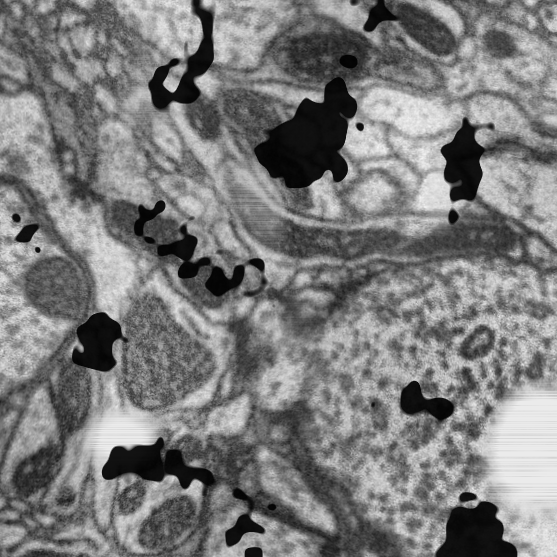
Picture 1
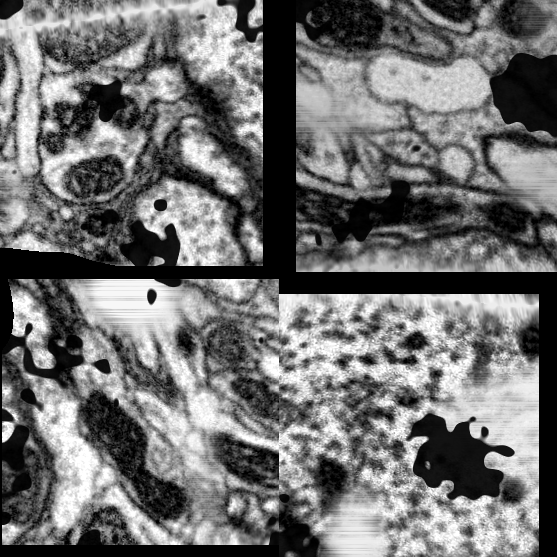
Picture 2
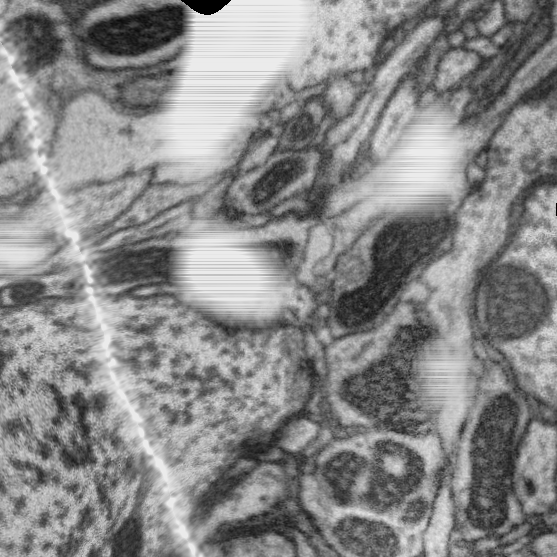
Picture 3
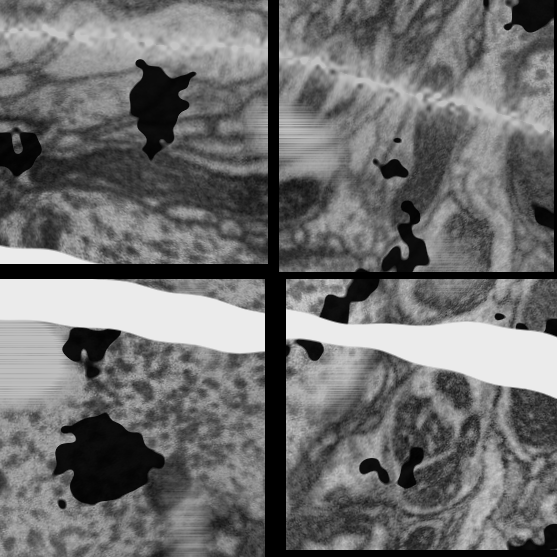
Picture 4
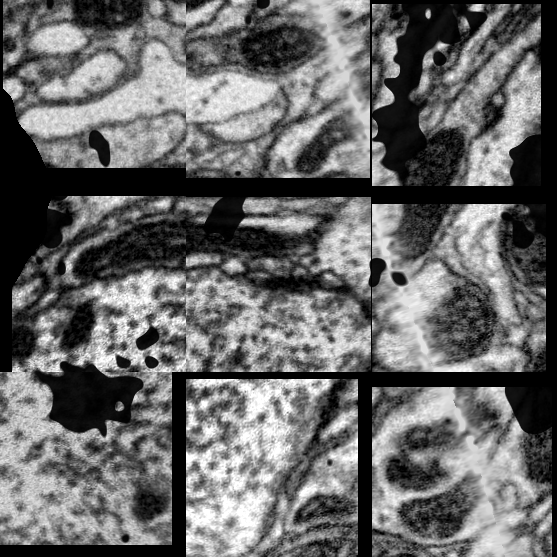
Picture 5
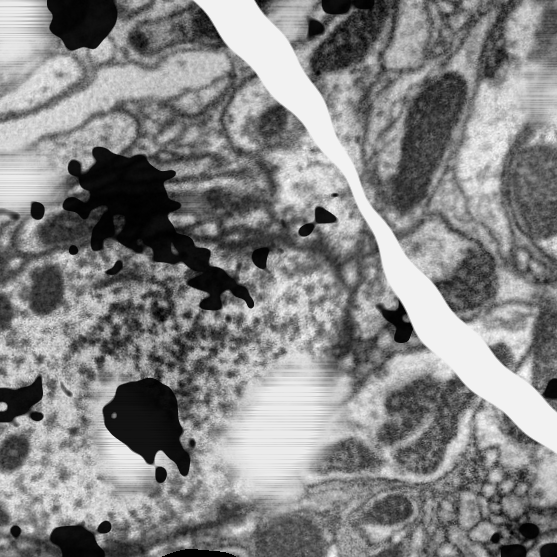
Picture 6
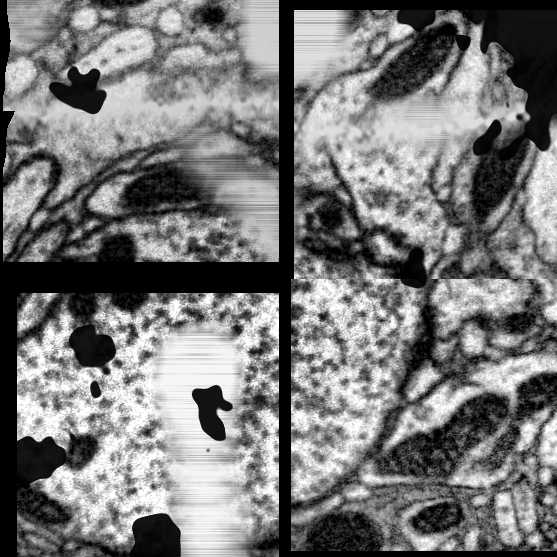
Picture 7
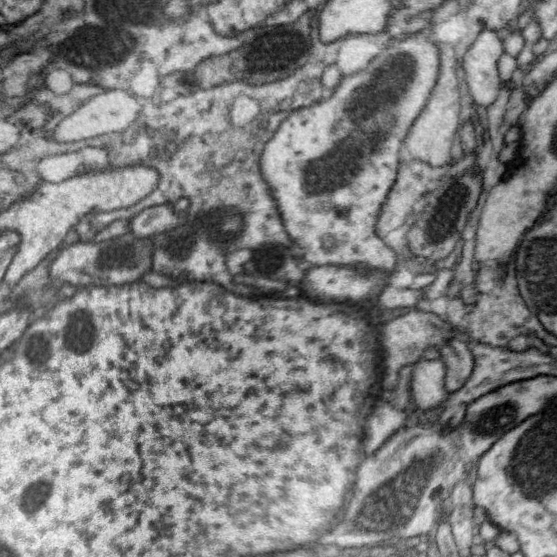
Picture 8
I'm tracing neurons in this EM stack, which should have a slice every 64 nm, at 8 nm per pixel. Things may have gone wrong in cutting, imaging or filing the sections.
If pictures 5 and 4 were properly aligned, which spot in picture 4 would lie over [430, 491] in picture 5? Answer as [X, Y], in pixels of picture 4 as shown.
[429, 459]

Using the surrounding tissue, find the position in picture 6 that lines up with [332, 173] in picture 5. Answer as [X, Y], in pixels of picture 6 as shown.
[293, 129]

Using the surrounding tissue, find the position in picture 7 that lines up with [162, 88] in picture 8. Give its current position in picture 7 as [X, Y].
[190, 23]

